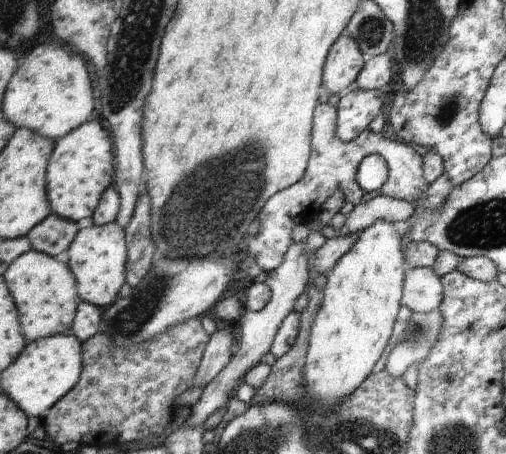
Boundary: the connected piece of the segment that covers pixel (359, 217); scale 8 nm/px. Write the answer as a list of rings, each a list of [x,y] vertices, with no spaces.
[[[381,194],[366,203],[356,205],[353,211],[347,215],[345,226],[347,232],[344,236],[366,231],[380,220],[396,224],[404,223],[413,214],[418,202],[423,199],[424,197],[421,197],[418,201],[407,204],[402,200]]]

